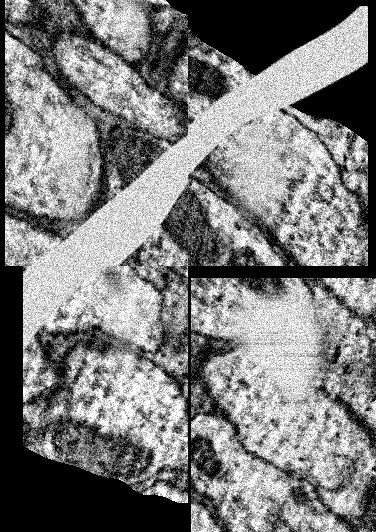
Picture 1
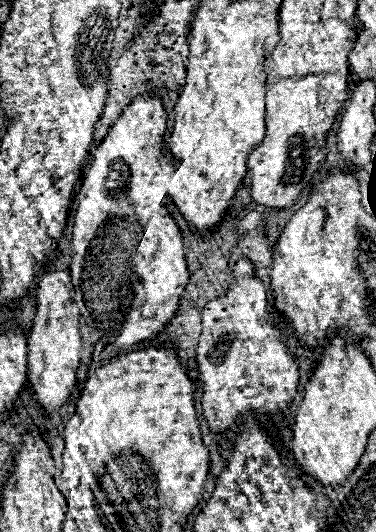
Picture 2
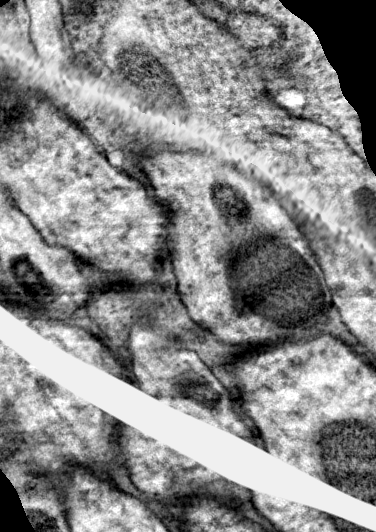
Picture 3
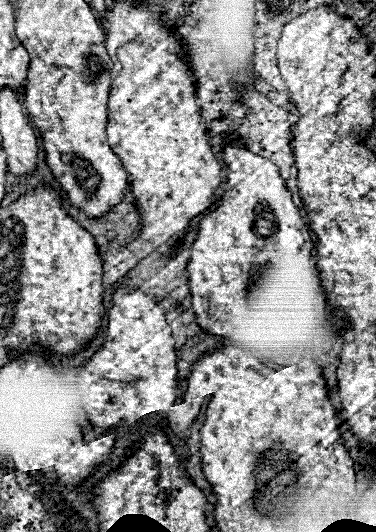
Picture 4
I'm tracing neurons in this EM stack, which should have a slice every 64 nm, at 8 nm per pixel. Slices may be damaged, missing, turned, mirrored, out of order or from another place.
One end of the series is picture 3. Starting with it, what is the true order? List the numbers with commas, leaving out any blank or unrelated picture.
3, 2, 1, 4

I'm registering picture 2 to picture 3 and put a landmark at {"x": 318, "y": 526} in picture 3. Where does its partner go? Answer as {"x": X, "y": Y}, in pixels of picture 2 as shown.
{"x": 174, "y": 509}

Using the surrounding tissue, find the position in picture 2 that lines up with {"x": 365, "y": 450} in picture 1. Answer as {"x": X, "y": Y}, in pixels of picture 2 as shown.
{"x": 218, "y": 4}

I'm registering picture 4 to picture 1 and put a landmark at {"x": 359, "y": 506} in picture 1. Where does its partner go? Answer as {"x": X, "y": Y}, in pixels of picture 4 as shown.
{"x": 117, "y": 10}

